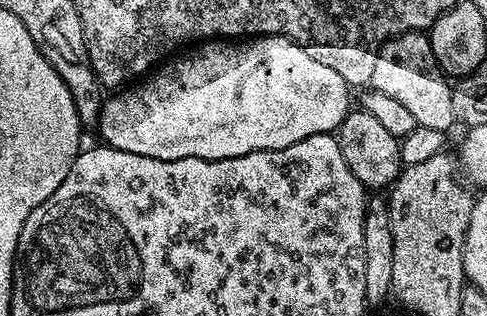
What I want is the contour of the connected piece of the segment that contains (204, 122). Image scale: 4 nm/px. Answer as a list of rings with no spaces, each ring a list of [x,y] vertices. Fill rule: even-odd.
[[[260,37],[251,40],[249,44],[247,44],[250,45],[247,49],[242,45],[245,44],[227,43],[222,39],[207,39],[201,43],[195,44],[193,48],[189,50],[191,53],[188,54],[187,57],[175,56],[173,59],[167,60],[153,75],[139,80],[137,84],[130,87],[135,87],[135,89],[127,88],[125,90],[125,92],[127,91],[126,94],[122,94],[122,91],[118,91],[113,95],[107,96],[96,126],[97,132],[102,132],[101,140],[112,149],[132,151],[132,155],[148,155],[152,159],[171,161],[172,159],[199,157],[200,159],[215,161],[216,159],[224,159],[225,157],[243,157],[252,151],[283,149],[292,143],[300,143],[300,139],[308,139],[308,135],[334,133],[335,130],[337,130],[338,124],[346,118],[346,114],[349,113],[352,108],[352,102],[350,102],[350,93],[352,93],[352,89],[351,86],[347,85],[343,77],[336,75],[336,71],[332,71],[332,67],[327,67],[326,64],[320,63],[320,59],[312,59],[312,55],[307,49],[300,47],[297,43],[290,41],[286,37]]]

